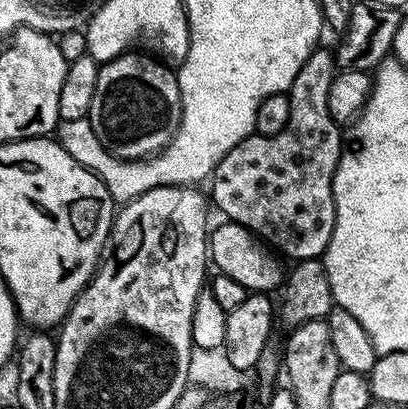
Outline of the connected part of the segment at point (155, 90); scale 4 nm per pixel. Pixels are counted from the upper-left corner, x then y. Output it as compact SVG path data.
M139 50L122 52L108 64L100 64L97 87L93 89L93 106L89 106L86 119L93 126L93 134L101 146L105 146L111 155L120 156L123 160L145 160L156 152L162 152L163 147L175 137L179 125L183 123L183 103L178 75L166 67L170 68L154 55Z

